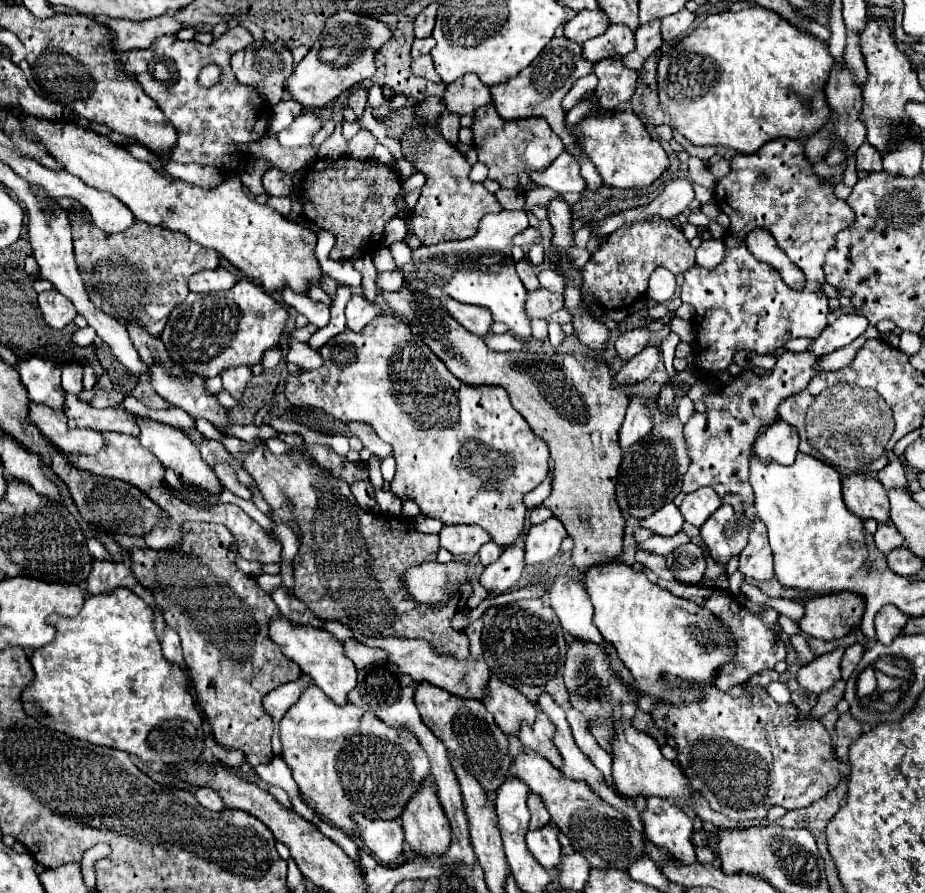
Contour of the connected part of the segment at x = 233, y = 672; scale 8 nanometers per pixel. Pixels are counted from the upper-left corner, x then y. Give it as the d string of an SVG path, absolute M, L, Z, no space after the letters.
M187 521L181 543L171 549L133 547L131 571L153 593L163 619L181 637L187 673L213 729L213 739L223 749L241 749L245 763L239 767L239 775L257 777L253 767L273 759L273 717L267 715L263 697L279 685L295 681L301 669L281 653L277 643L271 643L269 623L281 613L257 581L227 559L231 543L233 535L227 527Z

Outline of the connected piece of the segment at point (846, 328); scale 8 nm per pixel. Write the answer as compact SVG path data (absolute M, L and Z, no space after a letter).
M843 315L835 321L831 321L827 325L827 329L823 331L823 335L811 343L809 351L813 355L823 355L823 353L831 353L839 347L845 347L847 343L851 343L855 337L859 337L865 331L865 321L867 319L863 315Z

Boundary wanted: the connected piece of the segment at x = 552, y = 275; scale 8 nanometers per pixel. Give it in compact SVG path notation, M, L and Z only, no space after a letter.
M543 269L543 271L539 273L539 281L541 281L541 285L543 285L545 289L549 289L549 291L553 291L553 293L565 293L565 289L567 289L567 283L565 283L563 275L555 273L553 269Z

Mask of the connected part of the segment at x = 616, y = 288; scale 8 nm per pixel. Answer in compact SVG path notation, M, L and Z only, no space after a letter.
M663 219L625 225L605 237L597 253L593 253L587 265L579 269L583 277L581 295L595 297L595 303L603 309L625 311L637 303L641 295L645 297L649 277L657 267L665 267L673 275L685 273L695 267L695 249L673 223L663 223Z

